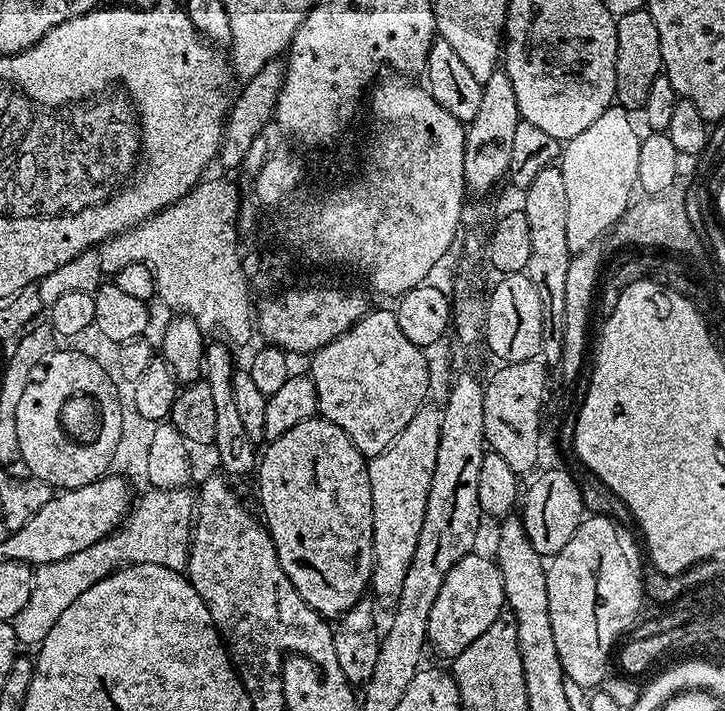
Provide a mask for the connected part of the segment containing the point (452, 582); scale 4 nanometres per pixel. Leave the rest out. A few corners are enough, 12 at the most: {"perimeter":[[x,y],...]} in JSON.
{"perimeter":[[462,558],[430,610],[427,643],[455,658],[501,619],[495,559]]}

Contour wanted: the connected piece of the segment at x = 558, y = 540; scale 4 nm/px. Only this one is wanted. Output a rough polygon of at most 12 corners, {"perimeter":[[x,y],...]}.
{"perimeter":[[567,467],[522,496],[524,533],[541,558],[574,538],[586,509]]}

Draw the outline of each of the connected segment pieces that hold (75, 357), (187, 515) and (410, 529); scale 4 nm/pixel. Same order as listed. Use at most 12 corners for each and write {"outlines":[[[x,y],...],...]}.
{"outlines":[[[84,352],[18,401],[20,460],[54,490],[113,467],[123,407]],[[152,488],[112,535],[39,565],[11,621],[43,644],[94,582],[130,564],[187,569],[194,496]],[[439,407],[368,460],[381,605],[402,594],[438,458]]]}

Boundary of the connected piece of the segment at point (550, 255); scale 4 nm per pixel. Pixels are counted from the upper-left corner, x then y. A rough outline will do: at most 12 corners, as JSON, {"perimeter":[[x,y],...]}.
{"perimeter":[[559,167],[523,193],[526,274],[542,302],[542,359],[562,360],[566,186]]}

